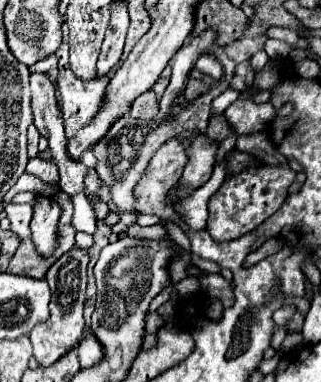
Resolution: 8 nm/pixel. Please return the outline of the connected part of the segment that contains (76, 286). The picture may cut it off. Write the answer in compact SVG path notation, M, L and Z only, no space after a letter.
M72 248L62 258L58 258L46 274L46 282L50 284L50 292L52 292L50 320L36 324L36 328L28 336L34 346L34 358L40 366L50 366L56 360L60 360L84 336L82 308L84 308L84 292L86 292L86 264L88 264L88 254L84 250Z

